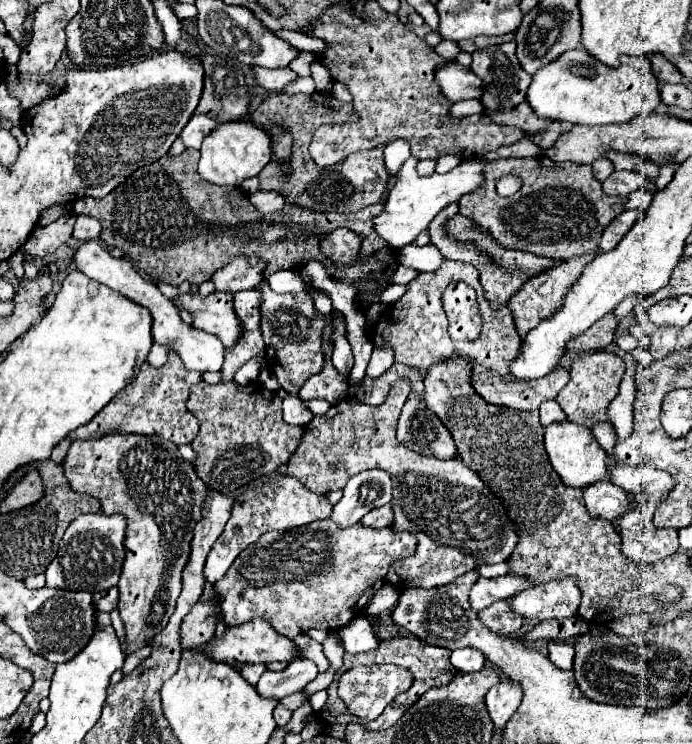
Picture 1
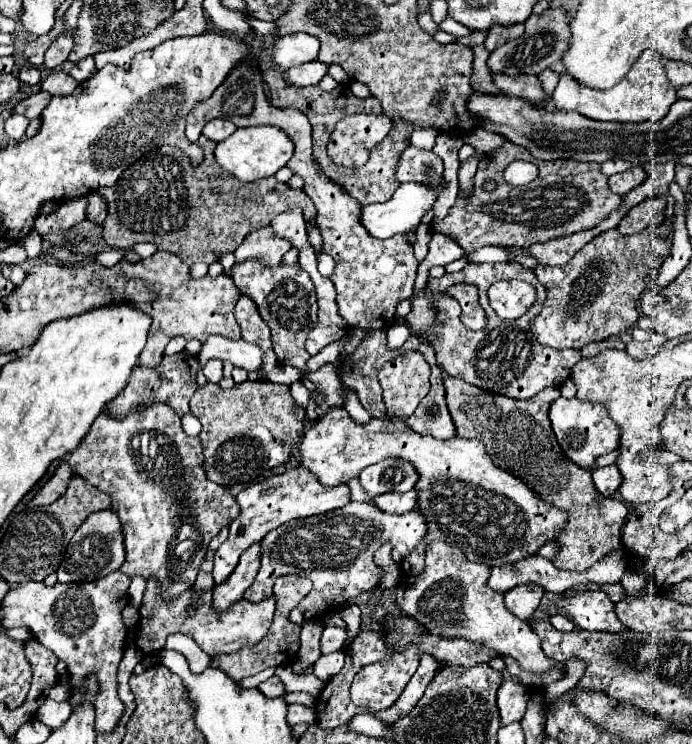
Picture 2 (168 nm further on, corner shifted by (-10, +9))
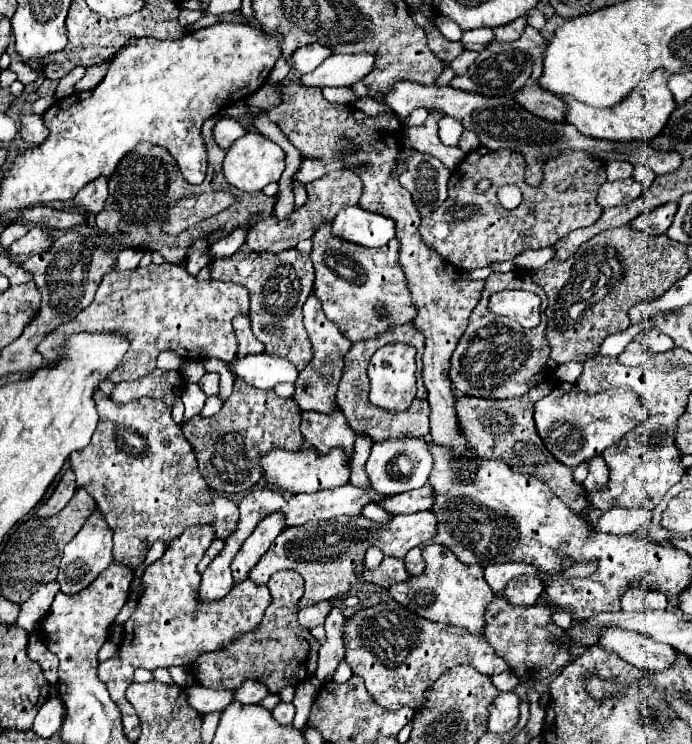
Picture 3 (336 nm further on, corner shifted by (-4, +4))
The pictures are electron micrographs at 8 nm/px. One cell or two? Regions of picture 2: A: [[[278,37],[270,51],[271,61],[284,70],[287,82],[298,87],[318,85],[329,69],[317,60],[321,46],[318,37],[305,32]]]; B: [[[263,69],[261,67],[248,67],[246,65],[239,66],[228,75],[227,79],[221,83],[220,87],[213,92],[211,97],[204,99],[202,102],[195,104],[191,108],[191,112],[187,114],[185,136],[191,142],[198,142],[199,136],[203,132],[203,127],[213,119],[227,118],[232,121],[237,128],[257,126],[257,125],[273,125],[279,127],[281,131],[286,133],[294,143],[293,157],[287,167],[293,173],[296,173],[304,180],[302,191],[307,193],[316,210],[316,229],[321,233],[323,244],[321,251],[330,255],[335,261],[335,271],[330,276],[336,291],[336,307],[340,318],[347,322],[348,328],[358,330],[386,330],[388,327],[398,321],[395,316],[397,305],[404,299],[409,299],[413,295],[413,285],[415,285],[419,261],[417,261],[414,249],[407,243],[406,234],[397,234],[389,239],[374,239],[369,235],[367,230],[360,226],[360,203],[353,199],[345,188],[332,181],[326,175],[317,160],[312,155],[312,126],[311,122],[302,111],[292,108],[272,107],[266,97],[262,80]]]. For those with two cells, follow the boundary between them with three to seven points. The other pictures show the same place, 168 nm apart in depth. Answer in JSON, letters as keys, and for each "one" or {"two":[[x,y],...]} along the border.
{"A":{"two":[[316,60],[310,60],[284,70]]},"B":"one"}

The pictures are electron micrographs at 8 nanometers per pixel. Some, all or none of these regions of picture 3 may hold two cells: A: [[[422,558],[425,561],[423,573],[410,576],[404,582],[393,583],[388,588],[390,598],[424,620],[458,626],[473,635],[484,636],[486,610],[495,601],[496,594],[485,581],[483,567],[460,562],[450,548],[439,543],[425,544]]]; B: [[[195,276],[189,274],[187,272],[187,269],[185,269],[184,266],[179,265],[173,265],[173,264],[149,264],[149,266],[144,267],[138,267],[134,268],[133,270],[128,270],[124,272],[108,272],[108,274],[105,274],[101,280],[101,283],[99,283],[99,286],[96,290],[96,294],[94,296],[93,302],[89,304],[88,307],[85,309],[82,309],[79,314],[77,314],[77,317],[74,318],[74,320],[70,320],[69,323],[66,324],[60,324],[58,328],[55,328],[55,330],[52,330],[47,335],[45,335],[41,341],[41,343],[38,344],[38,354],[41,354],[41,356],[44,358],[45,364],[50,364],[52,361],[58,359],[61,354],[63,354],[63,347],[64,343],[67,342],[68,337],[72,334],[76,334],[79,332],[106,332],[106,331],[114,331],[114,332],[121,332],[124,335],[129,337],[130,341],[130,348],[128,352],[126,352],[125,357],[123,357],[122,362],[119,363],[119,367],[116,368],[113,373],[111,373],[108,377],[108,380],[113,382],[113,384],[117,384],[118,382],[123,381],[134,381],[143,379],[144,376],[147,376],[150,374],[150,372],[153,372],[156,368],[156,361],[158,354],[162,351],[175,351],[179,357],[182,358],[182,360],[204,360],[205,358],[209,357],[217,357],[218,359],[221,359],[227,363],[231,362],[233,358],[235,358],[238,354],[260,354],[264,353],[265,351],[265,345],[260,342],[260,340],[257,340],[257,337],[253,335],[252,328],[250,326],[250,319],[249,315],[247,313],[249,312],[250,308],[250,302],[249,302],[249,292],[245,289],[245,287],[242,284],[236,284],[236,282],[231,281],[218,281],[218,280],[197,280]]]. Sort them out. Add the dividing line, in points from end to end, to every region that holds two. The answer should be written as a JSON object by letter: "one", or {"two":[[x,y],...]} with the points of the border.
{"A":"one","B":{"two":[[246,314],[239,314],[231,321],[237,342],[236,350],[239,353]]}}

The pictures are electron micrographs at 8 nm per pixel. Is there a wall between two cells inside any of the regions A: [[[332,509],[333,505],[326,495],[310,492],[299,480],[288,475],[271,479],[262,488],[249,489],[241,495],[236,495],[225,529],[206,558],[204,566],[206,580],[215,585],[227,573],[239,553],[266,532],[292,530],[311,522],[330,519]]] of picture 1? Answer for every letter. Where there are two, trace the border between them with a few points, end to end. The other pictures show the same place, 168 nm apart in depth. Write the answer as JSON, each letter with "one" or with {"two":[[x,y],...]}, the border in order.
{"A":"one"}

